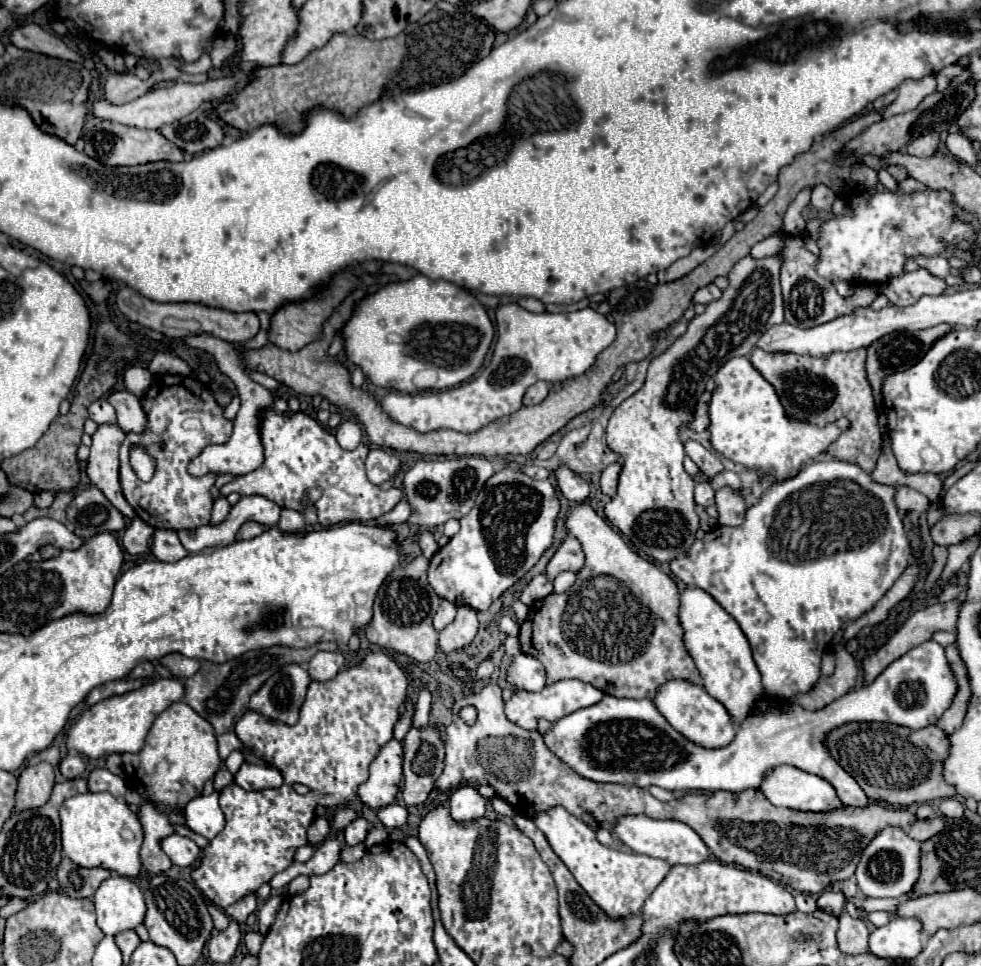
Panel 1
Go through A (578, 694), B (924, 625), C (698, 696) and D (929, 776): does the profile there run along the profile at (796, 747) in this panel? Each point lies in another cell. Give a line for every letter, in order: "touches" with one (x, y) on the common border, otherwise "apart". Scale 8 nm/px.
A: touches (579, 709)
B: touches (895, 660)
C: touches (685, 736)
D: touches (863, 721)

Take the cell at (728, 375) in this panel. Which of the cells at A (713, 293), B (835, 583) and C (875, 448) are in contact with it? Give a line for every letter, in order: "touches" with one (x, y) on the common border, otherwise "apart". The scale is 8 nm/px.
A: apart
B: touches (799, 469)
C: touches (793, 418)

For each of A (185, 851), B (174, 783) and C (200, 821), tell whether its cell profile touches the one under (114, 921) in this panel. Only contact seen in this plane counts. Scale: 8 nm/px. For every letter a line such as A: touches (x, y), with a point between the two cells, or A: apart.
A: apart
B: apart
C: apart

